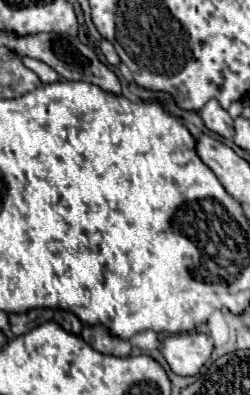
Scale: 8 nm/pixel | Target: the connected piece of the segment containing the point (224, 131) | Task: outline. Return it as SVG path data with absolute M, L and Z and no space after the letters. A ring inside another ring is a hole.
M210 100L200 110L200 116L204 120L204 126L210 132L216 132L222 138L234 138L234 120L230 118L230 114L216 100Z

